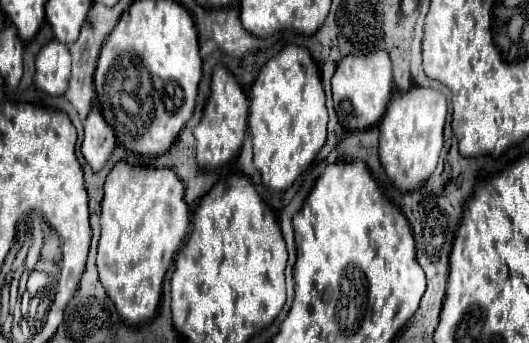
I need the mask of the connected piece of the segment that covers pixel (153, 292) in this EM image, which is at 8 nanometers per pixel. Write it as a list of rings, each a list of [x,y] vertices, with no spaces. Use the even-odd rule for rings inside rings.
[[[115,164],[107,176],[101,204],[97,270],[107,296],[125,322],[137,326],[153,318],[161,298],[163,276],[187,230],[189,210],[183,200],[183,184],[171,168]]]

